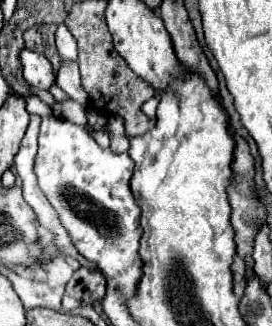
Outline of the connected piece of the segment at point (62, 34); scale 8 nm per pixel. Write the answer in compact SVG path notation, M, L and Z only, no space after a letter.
M64 23L58 25L58 29L56 29L56 47L58 47L58 53L62 55L62 59L66 59L66 61L74 61L78 57L76 39L72 37L72 33L68 31L68 27Z

